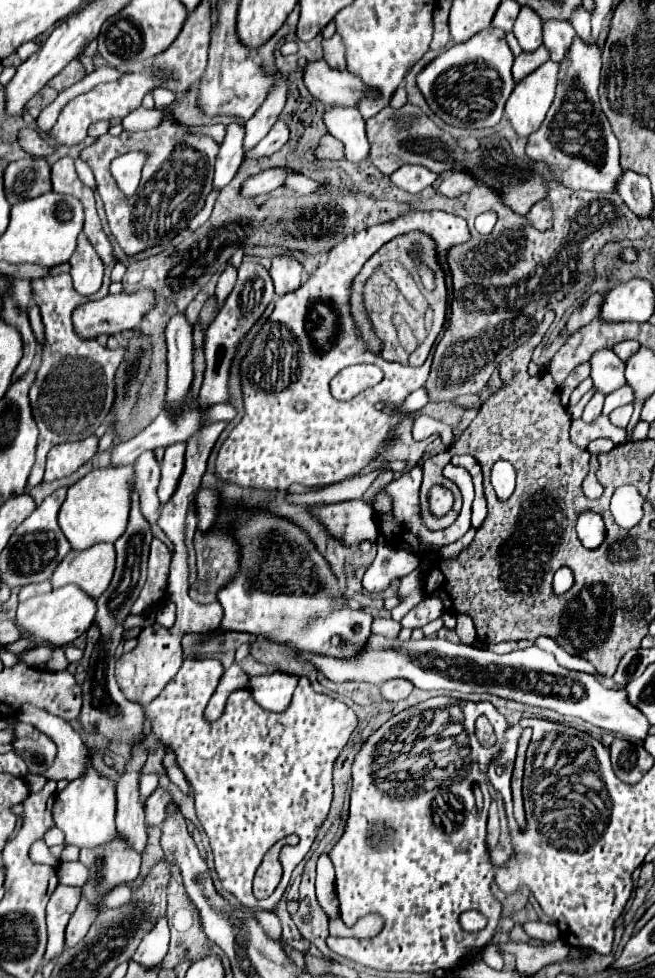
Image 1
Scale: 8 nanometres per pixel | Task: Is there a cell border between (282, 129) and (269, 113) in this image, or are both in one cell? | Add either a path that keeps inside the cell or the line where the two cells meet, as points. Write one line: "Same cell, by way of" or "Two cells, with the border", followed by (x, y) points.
Two cells, with the border (245, 155), (258, 146), (259, 141), (265, 138), (265, 135), (269, 133), (273, 125), (280, 118)

